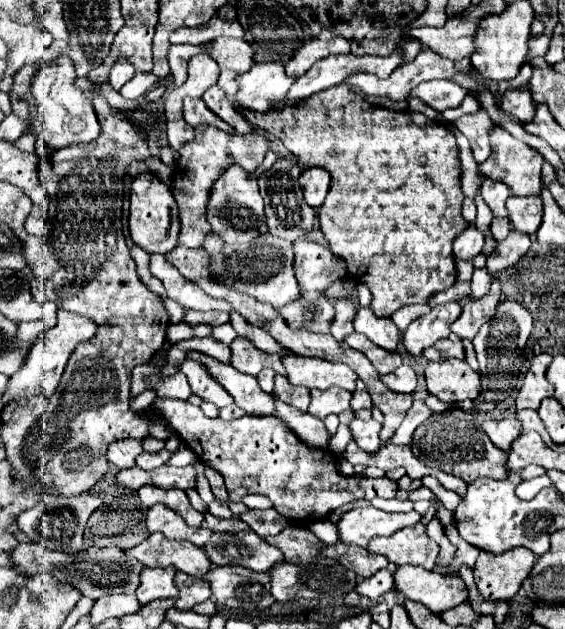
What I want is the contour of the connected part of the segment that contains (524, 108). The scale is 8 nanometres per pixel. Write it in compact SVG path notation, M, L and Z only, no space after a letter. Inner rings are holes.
M520 86L520 88L510 88L502 94L500 108L512 116L516 116L520 122L532 122L536 106L530 94L530 86Z

